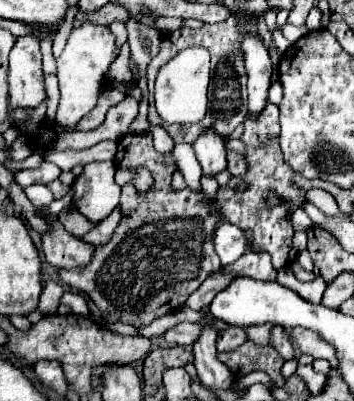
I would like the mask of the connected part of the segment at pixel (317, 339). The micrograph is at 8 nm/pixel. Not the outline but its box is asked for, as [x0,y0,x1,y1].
[289,328,337,366]

